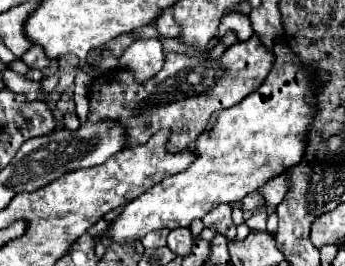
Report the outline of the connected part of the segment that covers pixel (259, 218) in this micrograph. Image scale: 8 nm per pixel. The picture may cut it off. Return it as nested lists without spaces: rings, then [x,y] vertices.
[[[259,208],[255,210],[249,218],[247,218],[247,226],[253,228],[253,230],[263,230],[265,228],[265,220],[267,220],[267,210],[265,208]]]

